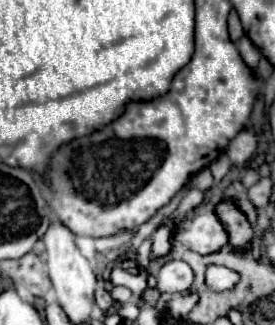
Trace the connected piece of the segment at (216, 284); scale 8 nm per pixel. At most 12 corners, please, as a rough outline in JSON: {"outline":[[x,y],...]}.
{"outline":[[221,265],[207,267],[209,289],[223,293],[239,283],[239,273]]}

